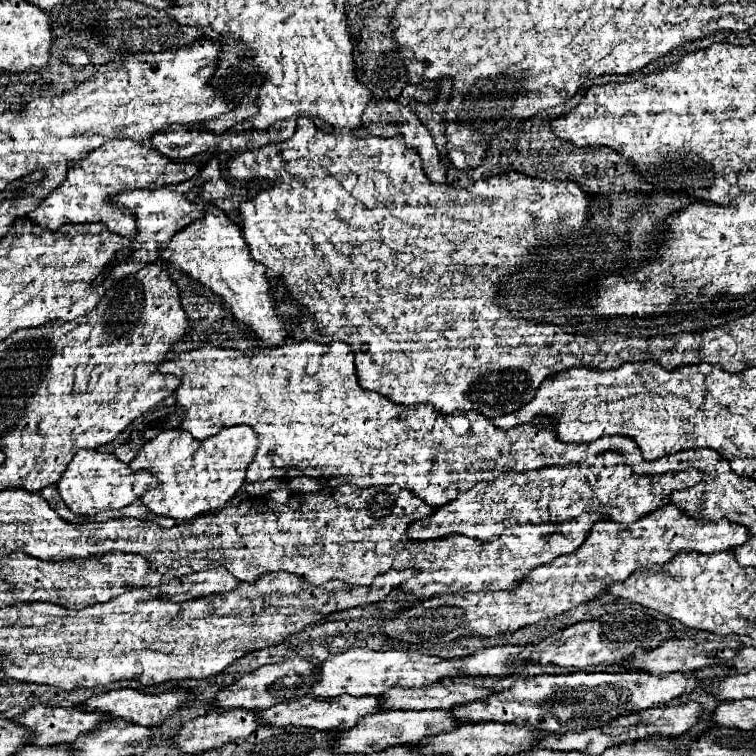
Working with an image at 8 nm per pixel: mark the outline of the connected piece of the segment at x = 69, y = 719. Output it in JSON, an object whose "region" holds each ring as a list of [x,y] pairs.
{"region":[[[31,706],[13,718],[13,722],[25,724],[25,728],[33,728],[33,732],[37,732],[29,742],[35,746],[71,744],[79,734],[91,732],[101,720],[101,712],[87,712],[77,706]]]}

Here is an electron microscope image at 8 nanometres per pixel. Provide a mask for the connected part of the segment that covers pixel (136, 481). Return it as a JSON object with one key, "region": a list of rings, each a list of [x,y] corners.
{"region":[[[81,450],[69,462],[63,478],[57,484],[57,490],[73,514],[97,514],[103,510],[117,510],[139,500],[147,490],[157,488],[159,480],[149,472],[135,472],[115,454]]]}

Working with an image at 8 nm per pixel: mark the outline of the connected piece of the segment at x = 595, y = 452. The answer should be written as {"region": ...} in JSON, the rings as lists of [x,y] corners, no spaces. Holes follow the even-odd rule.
{"region":[[[613,435],[611,440],[615,440],[615,446],[600,454],[605,450],[606,438],[610,440],[610,436],[605,436],[596,440],[596,443],[581,443],[581,446],[589,444],[589,454],[581,454],[581,458],[577,458],[575,454],[579,452],[573,450],[573,458],[569,464],[551,464],[527,474],[487,472],[483,474],[481,482],[477,482],[477,485],[457,500],[437,508],[429,518],[415,522],[409,530],[409,536],[413,540],[435,540],[457,534],[477,540],[495,540],[505,528],[509,528],[509,524],[561,524],[581,516],[583,512],[595,510],[609,514],[613,522],[631,524],[633,520],[639,520],[641,516],[647,516],[649,512],[669,504],[669,496],[675,490],[692,488],[703,479],[704,473],[694,468],[664,474],[637,474],[621,458],[623,436]],[[596,456],[597,464],[594,463]]]}

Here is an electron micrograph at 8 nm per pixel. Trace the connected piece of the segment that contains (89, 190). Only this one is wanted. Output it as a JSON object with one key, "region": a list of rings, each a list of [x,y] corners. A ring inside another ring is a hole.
{"region":[[[111,140],[107,142],[107,146],[89,152],[87,158],[73,162],[67,170],[67,178],[57,188],[53,188],[53,192],[49,192],[49,196],[41,200],[41,204],[33,212],[29,212],[29,220],[49,230],[57,230],[59,226],[71,222],[103,222],[109,230],[127,238],[135,238],[135,218],[129,210],[119,210],[117,206],[109,204],[109,198],[123,190],[154,190],[169,184],[181,184],[185,180],[191,180],[195,174],[199,174],[199,166],[185,162],[169,164],[169,159],[149,148],[149,144],[137,144],[133,140]],[[179,164],[183,164],[185,170],[171,172]]]}

